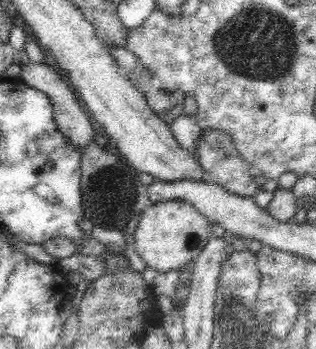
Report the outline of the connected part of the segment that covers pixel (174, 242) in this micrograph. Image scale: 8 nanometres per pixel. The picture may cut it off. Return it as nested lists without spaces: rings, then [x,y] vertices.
[[[175,200],[147,206],[135,230],[137,254],[147,262],[147,268],[155,268],[157,272],[183,270],[183,266],[195,262],[195,258],[207,246],[209,238],[211,238],[211,224],[205,220],[205,216],[201,216],[191,204]]]

